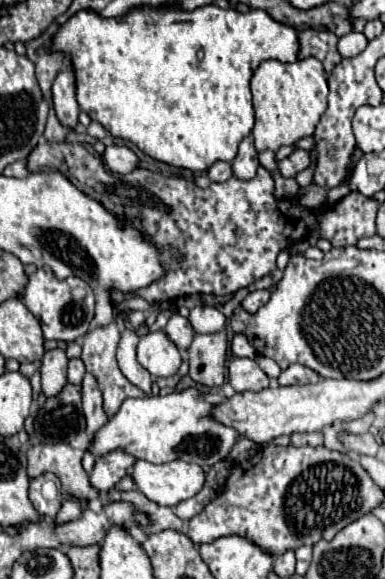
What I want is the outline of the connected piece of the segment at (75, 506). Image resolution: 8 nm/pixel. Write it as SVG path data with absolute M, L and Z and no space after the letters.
M65 501L63 507L61 507L61 511L57 513L55 521L57 521L57 525L65 525L65 523L69 523L69 521L81 519L81 515L83 515L83 507L79 507L79 503L75 503L75 501Z

